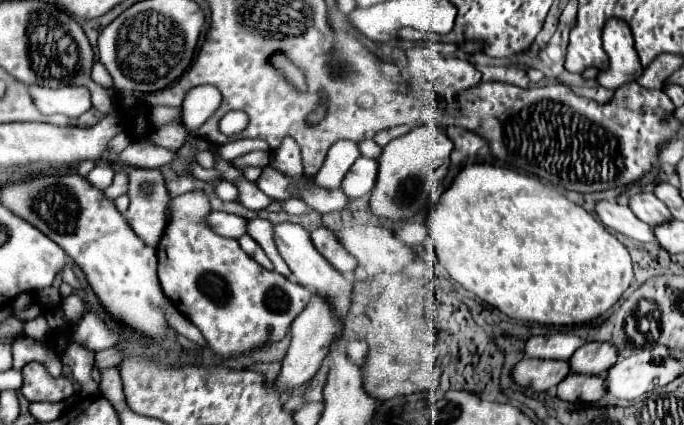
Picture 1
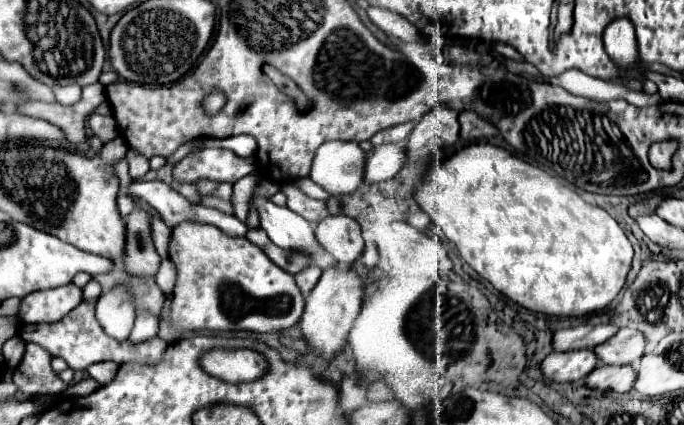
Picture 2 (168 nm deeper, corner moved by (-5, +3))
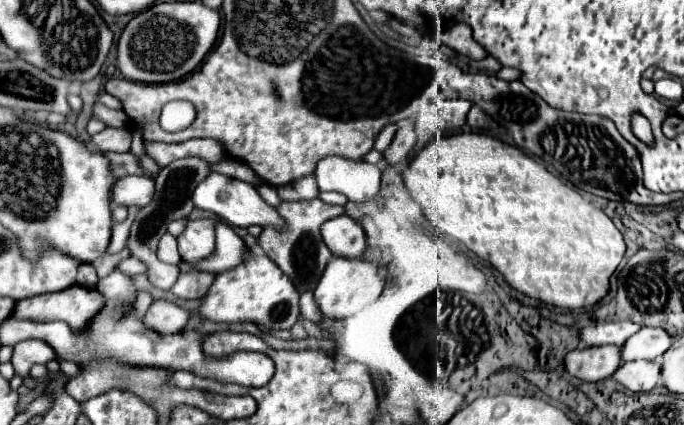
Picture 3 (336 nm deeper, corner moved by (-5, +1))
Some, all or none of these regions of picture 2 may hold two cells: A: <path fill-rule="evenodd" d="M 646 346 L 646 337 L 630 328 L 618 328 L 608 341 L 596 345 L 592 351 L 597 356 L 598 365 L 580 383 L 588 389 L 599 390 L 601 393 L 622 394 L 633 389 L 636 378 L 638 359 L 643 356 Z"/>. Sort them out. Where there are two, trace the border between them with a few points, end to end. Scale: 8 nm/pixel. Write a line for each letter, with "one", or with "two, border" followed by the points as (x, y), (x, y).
A: two, border (598, 364), (616, 365), (634, 365)

